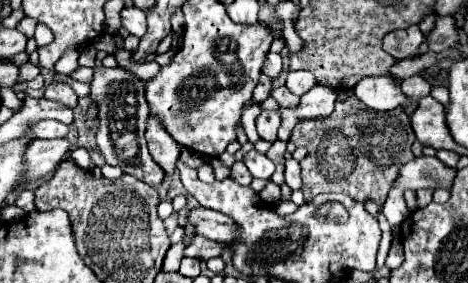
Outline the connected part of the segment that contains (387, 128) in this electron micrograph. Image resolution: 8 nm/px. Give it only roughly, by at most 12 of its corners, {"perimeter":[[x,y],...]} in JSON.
{"perimeter":[[353,93],[305,119],[303,195],[383,205],[415,133],[401,107]]}

